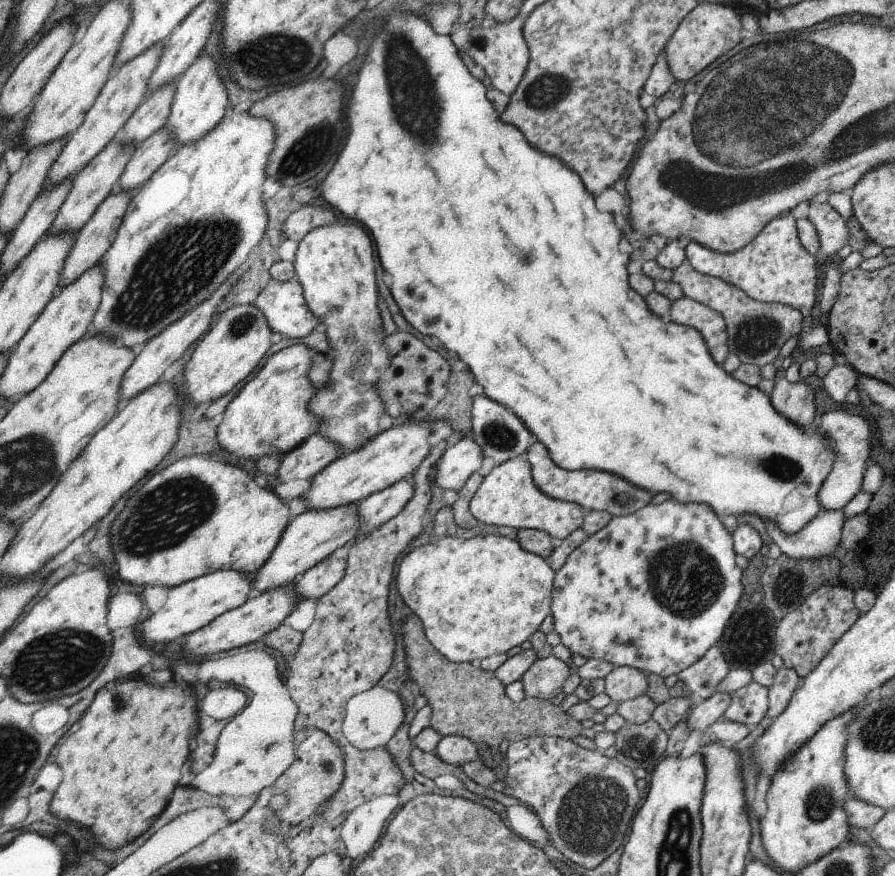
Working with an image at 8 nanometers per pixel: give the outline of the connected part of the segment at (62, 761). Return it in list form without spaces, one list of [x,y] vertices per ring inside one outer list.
[[[124,679],[102,687],[92,700],[88,710],[82,714],[82,718],[78,722],[80,729],[66,738],[62,744],[58,744],[54,752],[55,759],[58,758],[58,764],[64,768],[64,780],[58,786],[58,792],[54,794],[54,800],[52,800],[52,806],[50,806],[52,814],[60,816],[60,818],[68,818],[68,820],[72,820],[72,822],[76,822],[84,828],[90,828],[90,832],[96,836],[96,840],[102,842],[110,850],[120,848],[120,846],[132,842],[134,838],[138,838],[140,834],[144,834],[154,824],[158,814],[166,808],[168,798],[172,796],[174,788],[178,786],[178,782],[182,778],[182,766],[184,766],[184,762],[188,760],[188,754],[190,754],[190,736],[192,738],[196,736],[196,726],[198,726],[198,720],[200,720],[198,712],[196,712],[196,702],[198,702],[198,696],[194,694],[194,690],[190,686],[182,688],[174,680],[170,680],[166,684],[158,684],[158,682],[152,682],[152,680],[146,682],[146,680]]]

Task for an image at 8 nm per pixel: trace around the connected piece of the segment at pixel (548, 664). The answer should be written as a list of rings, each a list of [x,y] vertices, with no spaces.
[[[551,655],[548,658],[536,660],[522,678],[525,697],[536,697],[542,700],[552,700],[562,693],[564,682],[572,674],[574,668]]]

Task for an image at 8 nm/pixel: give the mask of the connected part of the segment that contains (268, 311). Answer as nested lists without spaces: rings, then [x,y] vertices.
[[[296,278],[275,285],[268,284],[249,300],[263,312],[268,327],[280,338],[301,339],[312,334],[320,325],[320,318],[316,318],[307,306],[303,287]]]

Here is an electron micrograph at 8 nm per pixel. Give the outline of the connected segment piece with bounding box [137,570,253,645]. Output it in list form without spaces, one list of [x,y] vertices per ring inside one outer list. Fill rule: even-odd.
[[[236,570],[209,573],[169,589],[163,606],[137,626],[138,638],[146,644],[174,644],[186,634],[191,634],[215,621],[220,614],[243,606],[244,602],[253,596],[252,575],[240,574]]]

